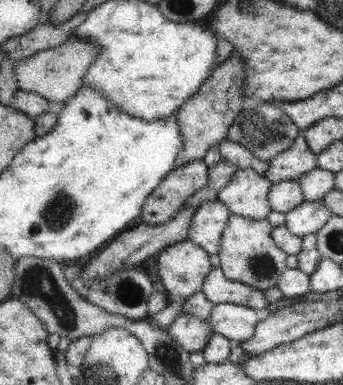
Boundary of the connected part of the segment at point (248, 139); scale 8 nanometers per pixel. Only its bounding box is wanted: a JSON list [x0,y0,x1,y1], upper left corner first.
[227,101,302,161]

